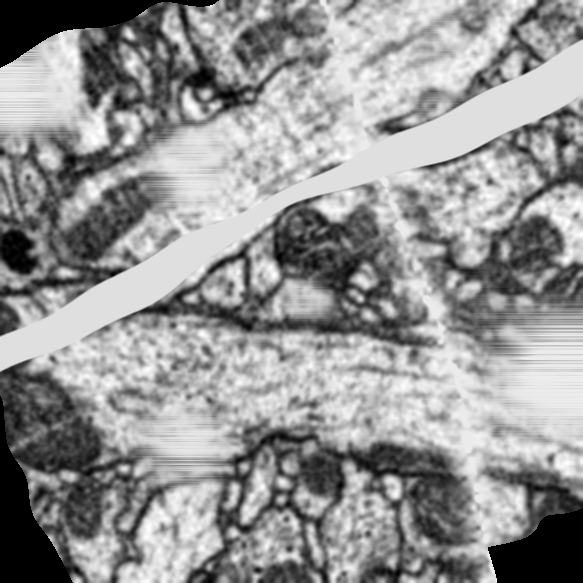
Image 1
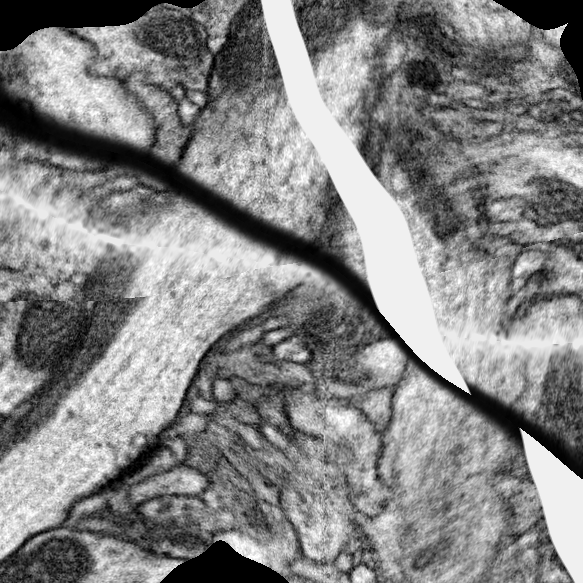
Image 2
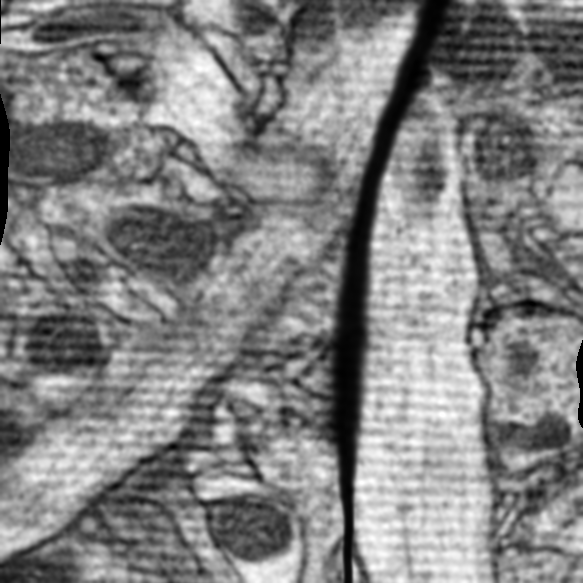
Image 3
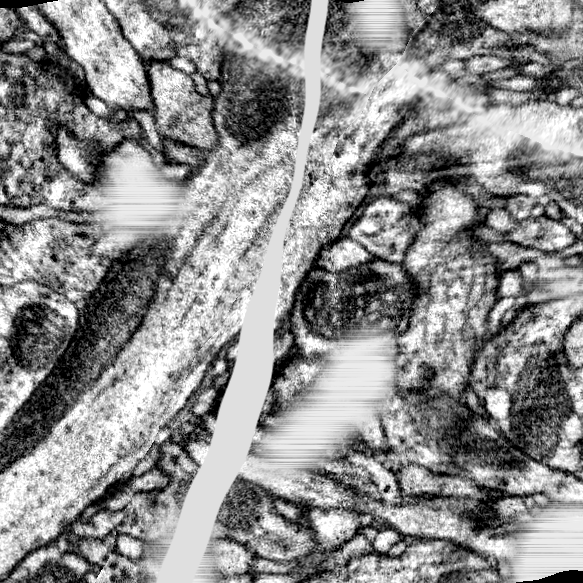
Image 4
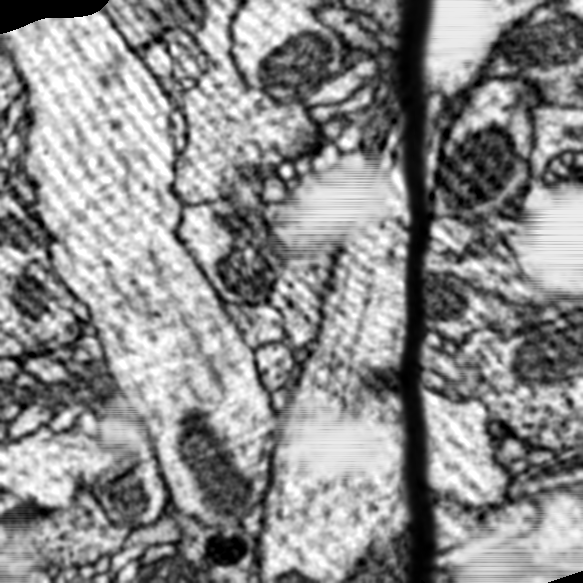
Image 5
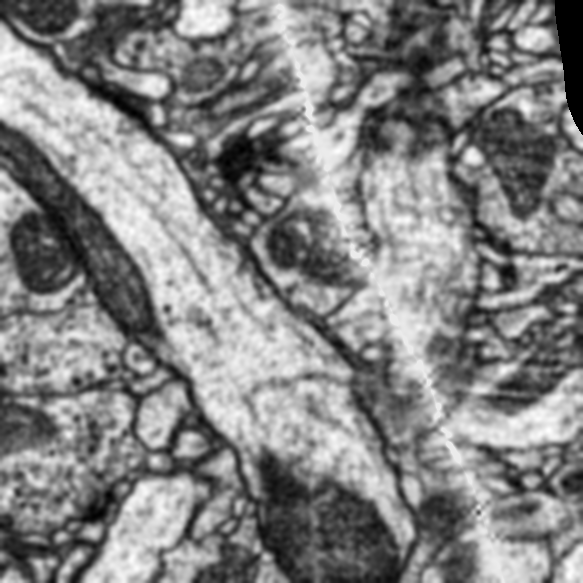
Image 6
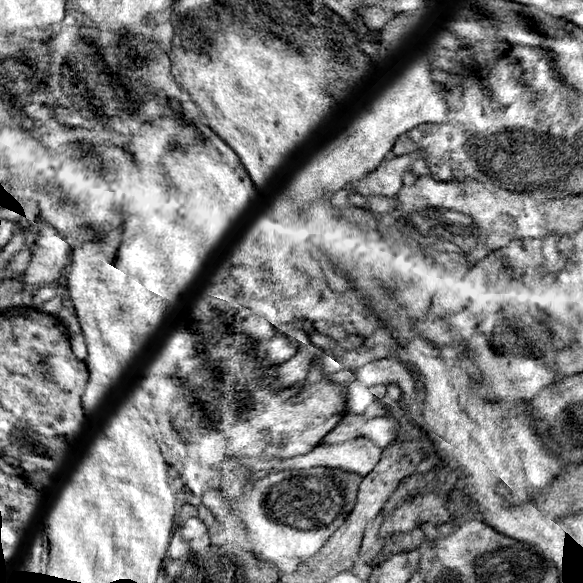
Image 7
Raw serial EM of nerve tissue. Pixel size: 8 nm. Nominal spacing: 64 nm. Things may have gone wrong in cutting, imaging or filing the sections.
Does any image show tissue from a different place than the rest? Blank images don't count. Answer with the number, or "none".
none

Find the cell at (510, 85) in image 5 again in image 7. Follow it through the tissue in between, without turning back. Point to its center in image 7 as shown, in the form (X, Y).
(512, 356)

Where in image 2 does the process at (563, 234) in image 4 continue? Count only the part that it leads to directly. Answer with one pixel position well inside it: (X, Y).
(539, 235)

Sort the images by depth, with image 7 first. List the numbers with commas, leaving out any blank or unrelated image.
7, 3, 5, 1, 2, 6, 4

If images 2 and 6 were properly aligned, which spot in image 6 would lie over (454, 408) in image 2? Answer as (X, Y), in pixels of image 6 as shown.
(414, 154)

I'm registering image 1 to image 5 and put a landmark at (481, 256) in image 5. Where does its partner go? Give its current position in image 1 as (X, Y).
(373, 516)

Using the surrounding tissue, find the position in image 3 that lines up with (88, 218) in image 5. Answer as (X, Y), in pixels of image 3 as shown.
(434, 425)

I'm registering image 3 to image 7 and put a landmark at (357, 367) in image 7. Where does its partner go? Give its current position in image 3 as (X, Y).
(268, 384)

